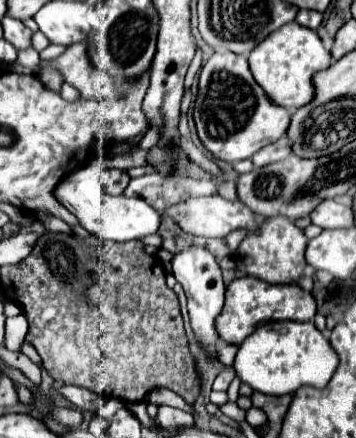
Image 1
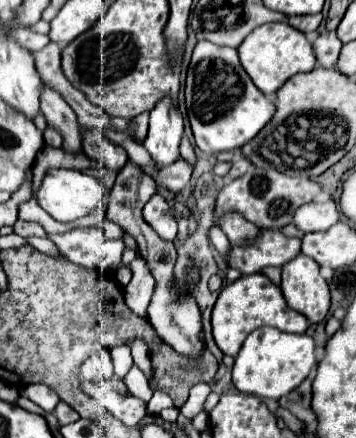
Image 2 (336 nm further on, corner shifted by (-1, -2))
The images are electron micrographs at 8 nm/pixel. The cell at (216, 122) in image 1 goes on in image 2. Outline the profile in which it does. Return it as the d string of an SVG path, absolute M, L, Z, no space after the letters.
M207 40L197 42L193 50L187 68L185 106L197 146L211 154L237 150L241 144L247 144L247 140L251 140L251 136L255 136L275 114L271 98L259 92L243 70L237 50L229 46L215 46Z

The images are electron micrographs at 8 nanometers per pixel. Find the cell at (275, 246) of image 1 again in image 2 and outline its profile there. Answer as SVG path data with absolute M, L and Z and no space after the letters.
M299 254L291 264L285 264L281 290L287 306L303 314L311 324L325 320L331 306L331 294L315 260Z

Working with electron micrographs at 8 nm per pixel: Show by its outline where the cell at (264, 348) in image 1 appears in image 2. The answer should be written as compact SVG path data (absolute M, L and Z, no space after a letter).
M261 326L253 330L245 344L241 346L239 354L235 356L233 364L233 384L243 394L253 394L259 398L275 398L289 394L297 388L317 364L315 358L315 342L307 334L287 334L269 326Z

